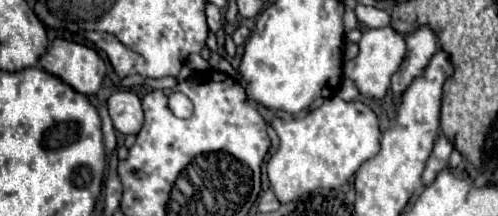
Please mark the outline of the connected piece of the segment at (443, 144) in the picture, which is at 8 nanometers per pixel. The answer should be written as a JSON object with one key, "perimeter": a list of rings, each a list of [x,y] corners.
{"perimeter":[[[439,134],[437,140],[435,140],[435,146],[433,146],[433,152],[431,152],[431,156],[429,156],[427,168],[425,168],[425,172],[423,172],[423,182],[425,182],[425,186],[431,184],[431,182],[435,180],[435,176],[437,176],[437,172],[443,170],[443,168],[449,164],[449,154],[451,154],[451,150],[453,150],[453,146],[451,146],[451,142],[447,140],[447,136]]]}

